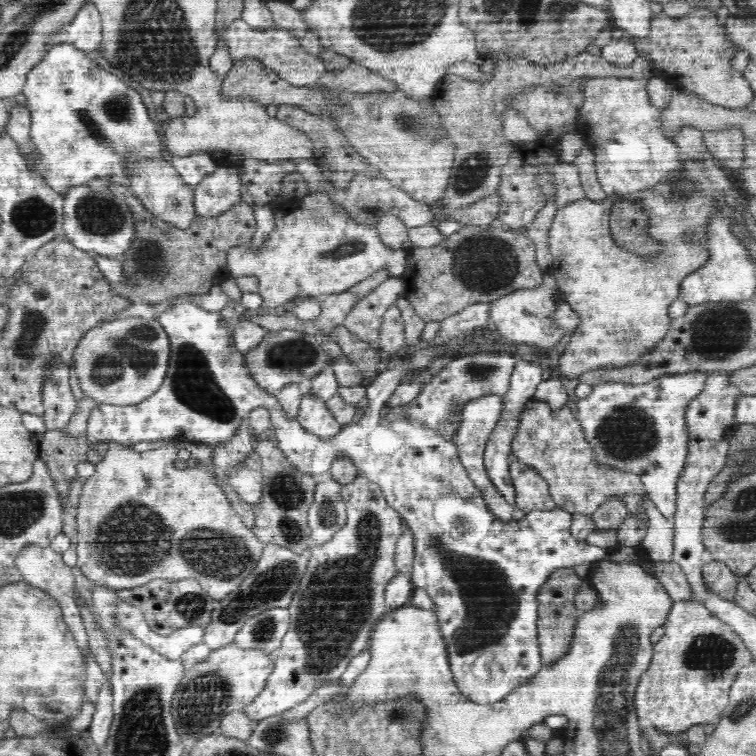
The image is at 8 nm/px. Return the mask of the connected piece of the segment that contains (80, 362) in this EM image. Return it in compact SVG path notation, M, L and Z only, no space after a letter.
M142 317L116 318L110 322L101 321L87 330L76 344L72 354L74 371L84 395L92 397L96 404L113 403L116 406L135 405L152 396L165 381L170 364L170 339L159 323L159 319Z

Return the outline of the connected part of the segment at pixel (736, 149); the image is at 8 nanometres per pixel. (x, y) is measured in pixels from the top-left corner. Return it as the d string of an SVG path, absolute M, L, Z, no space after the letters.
M741 127L724 130L711 130L703 133L703 144L707 146L716 162L725 170L734 170L738 174L743 162L743 142Z

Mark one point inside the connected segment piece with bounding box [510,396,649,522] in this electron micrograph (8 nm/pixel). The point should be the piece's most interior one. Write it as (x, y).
(551, 440)

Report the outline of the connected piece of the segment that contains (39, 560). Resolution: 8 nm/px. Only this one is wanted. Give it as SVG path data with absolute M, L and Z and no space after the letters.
M32 546L24 550L24 552L17 557L16 562L18 570L20 570L21 574L25 576L26 583L49 592L55 599L57 599L58 605L61 606L64 620L69 626L70 633L72 633L74 641L83 656L85 667L85 662L88 661L89 658L90 644L86 625L84 619L81 617L81 610L78 609L77 603L74 602L75 577L72 572L73 568L69 568L64 564L62 553L54 552L49 547L41 549Z

